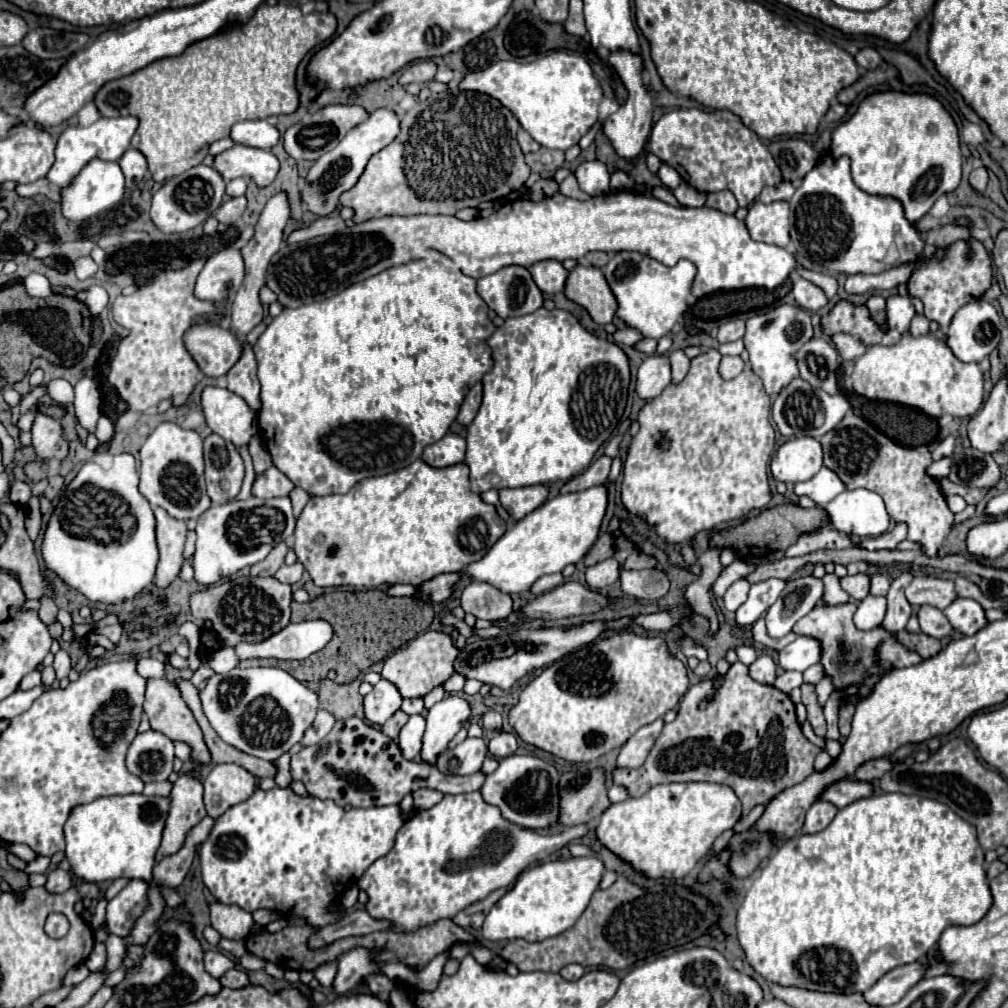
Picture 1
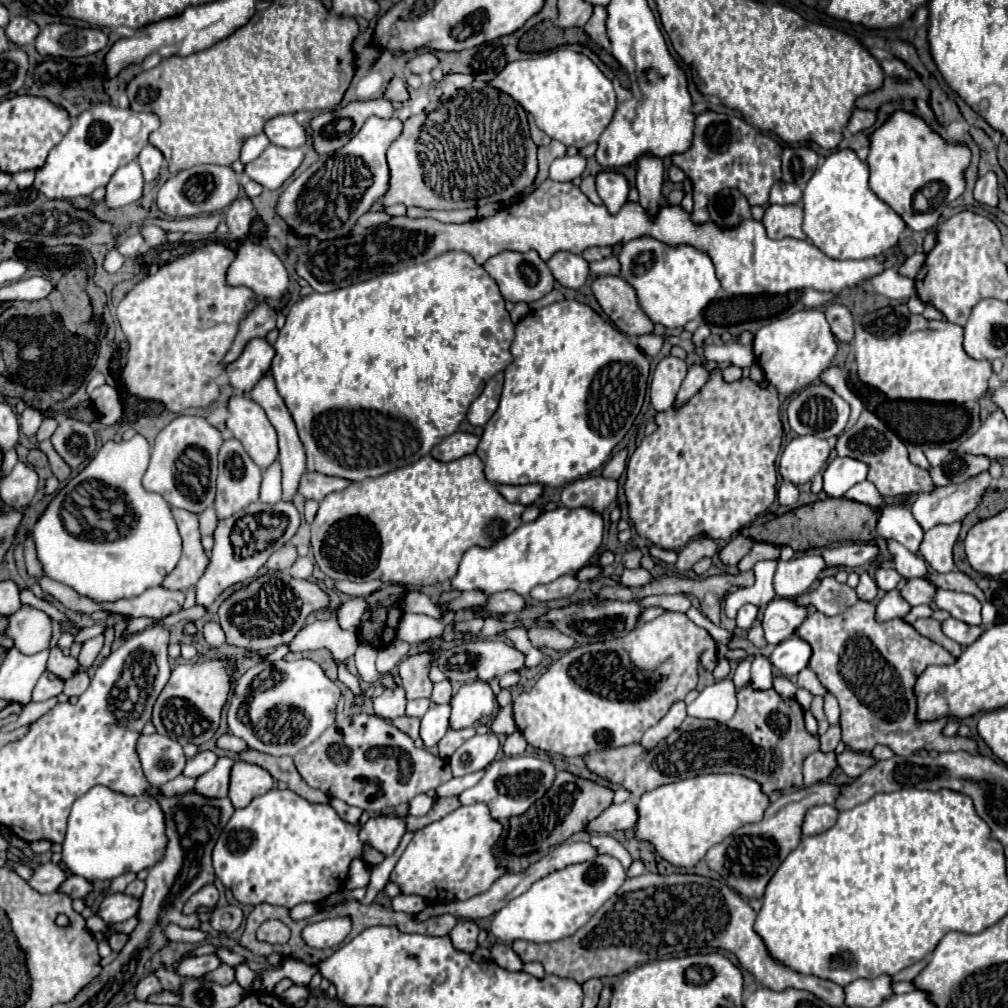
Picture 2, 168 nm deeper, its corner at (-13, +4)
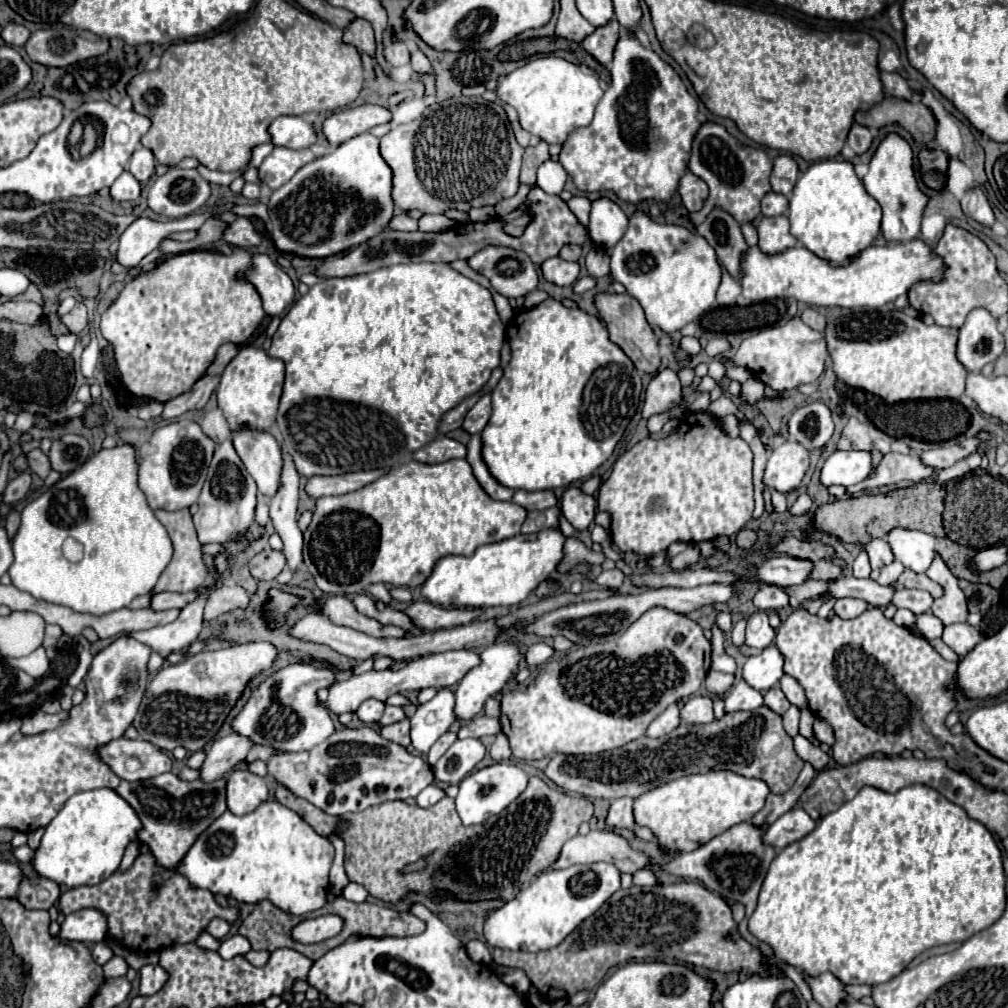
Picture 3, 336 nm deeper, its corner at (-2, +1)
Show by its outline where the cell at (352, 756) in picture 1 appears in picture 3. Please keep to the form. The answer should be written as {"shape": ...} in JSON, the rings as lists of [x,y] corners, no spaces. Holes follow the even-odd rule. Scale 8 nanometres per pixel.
{"shape":[[[343,727],[311,751],[271,757],[267,769],[277,783],[329,815],[345,815],[363,811],[371,805],[417,797],[423,787],[435,783],[429,763],[425,763],[419,755],[411,755],[405,747],[383,739],[375,727]]]}

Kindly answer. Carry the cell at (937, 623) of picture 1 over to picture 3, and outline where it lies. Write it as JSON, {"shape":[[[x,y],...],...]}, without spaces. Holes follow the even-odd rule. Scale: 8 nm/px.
{"shape":[[[951,623],[951,625],[945,625],[943,629],[943,635],[941,635],[943,643],[949,645],[959,657],[967,655],[983,637],[981,633],[971,627],[969,623]]]}

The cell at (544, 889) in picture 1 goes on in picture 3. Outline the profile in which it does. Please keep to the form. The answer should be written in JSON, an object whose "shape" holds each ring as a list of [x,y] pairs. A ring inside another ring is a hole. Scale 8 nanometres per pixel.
{"shape":[[[611,863],[573,865],[541,873],[533,883],[523,887],[515,899],[507,901],[485,919],[485,939],[491,947],[511,951],[545,951],[559,945],[583,919],[593,915],[621,887],[619,871]]]}

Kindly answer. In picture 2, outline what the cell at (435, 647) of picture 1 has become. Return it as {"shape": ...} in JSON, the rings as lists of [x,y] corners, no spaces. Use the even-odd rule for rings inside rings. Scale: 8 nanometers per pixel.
{"shape":[[[414,654],[400,662],[400,678],[408,700],[430,698],[432,682],[428,680],[432,658],[428,654]]]}

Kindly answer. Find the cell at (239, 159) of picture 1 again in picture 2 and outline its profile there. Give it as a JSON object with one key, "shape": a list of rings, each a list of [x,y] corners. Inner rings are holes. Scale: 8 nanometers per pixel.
{"shape":[[[270,144],[260,158],[246,166],[246,174],[268,190],[278,190],[302,164],[302,148],[280,148]]]}

